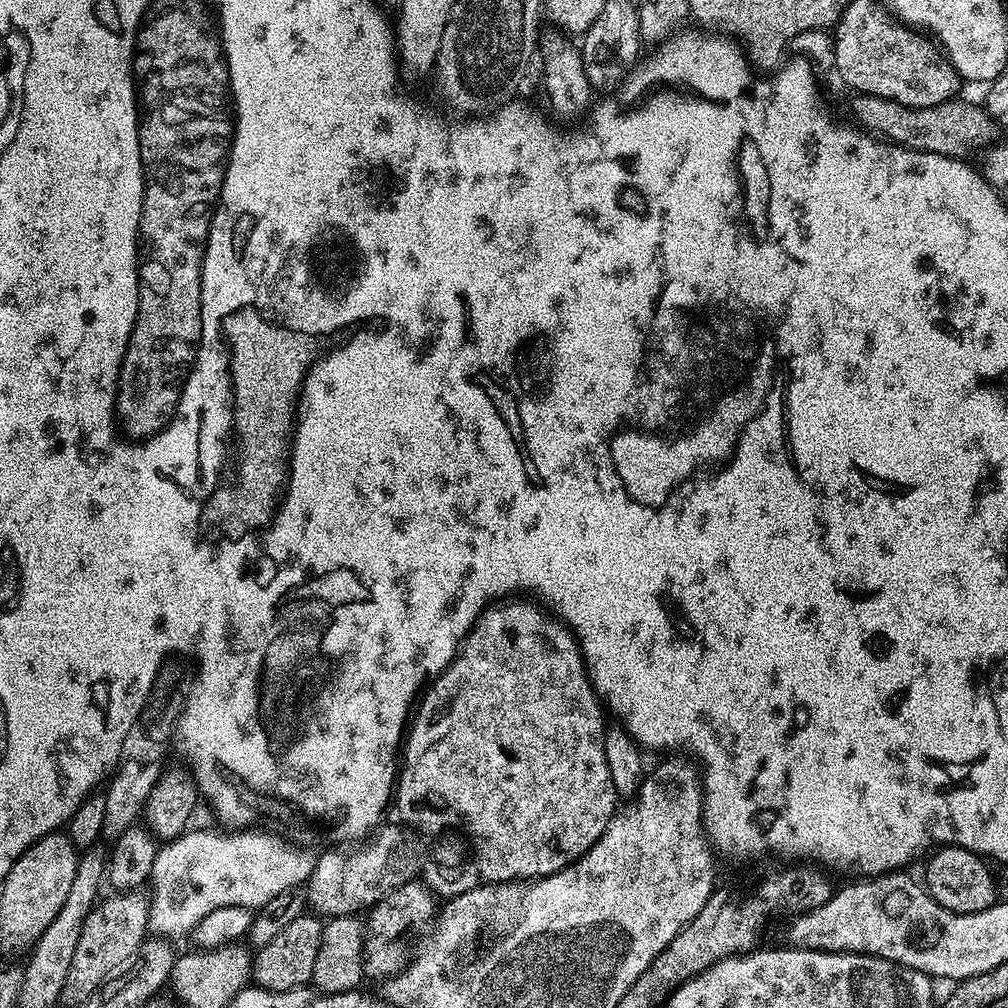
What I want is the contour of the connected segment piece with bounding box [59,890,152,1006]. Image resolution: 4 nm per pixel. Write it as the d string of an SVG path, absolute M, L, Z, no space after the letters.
M144 890L116 892L109 900L101 899L86 918L82 926L82 935L74 949L74 962L70 962L68 977L59 999L72 1006L79 1006L95 994L102 985L132 967L136 952L144 945L150 929L149 893Z

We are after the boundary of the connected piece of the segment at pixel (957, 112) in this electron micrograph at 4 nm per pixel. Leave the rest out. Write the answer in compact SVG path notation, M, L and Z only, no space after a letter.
M856 94L851 97L852 116L859 127L893 144L923 152L937 152L943 156L964 158L971 148L984 150L997 139L998 125L979 103L967 104L961 98L953 98L938 106L911 108L902 102L894 102L877 96Z

